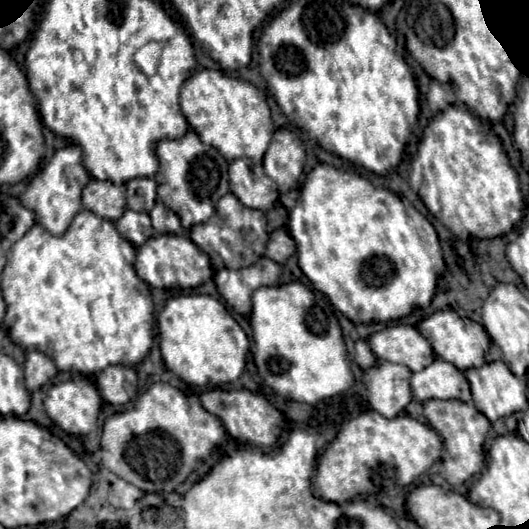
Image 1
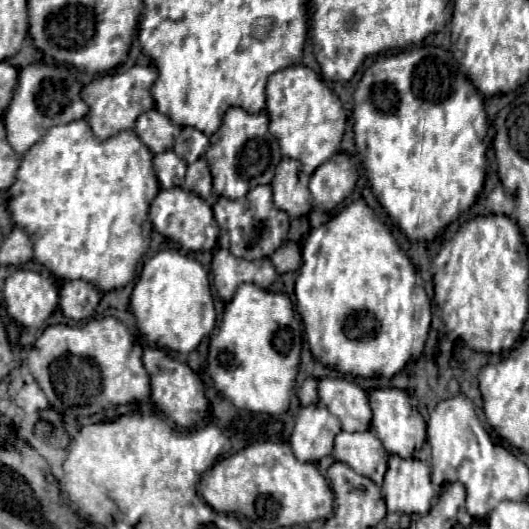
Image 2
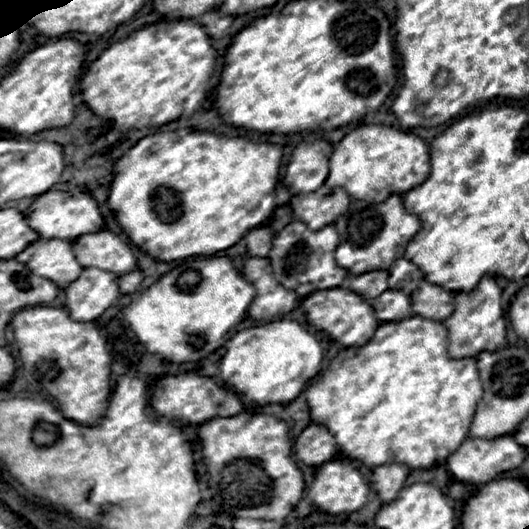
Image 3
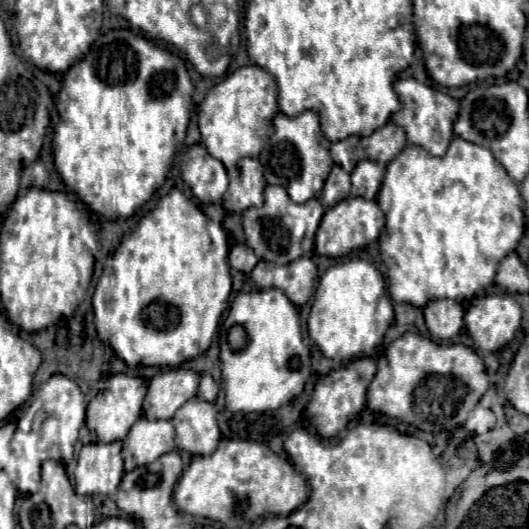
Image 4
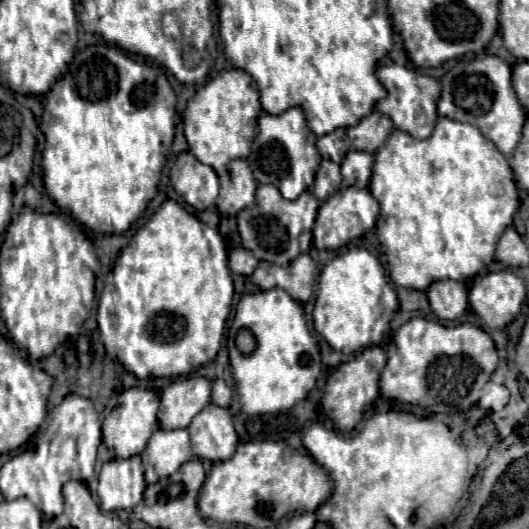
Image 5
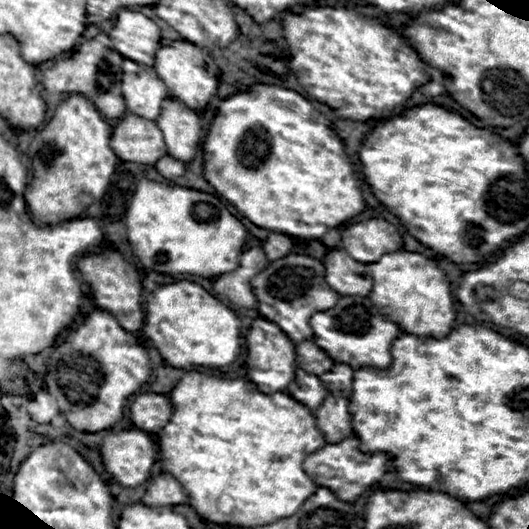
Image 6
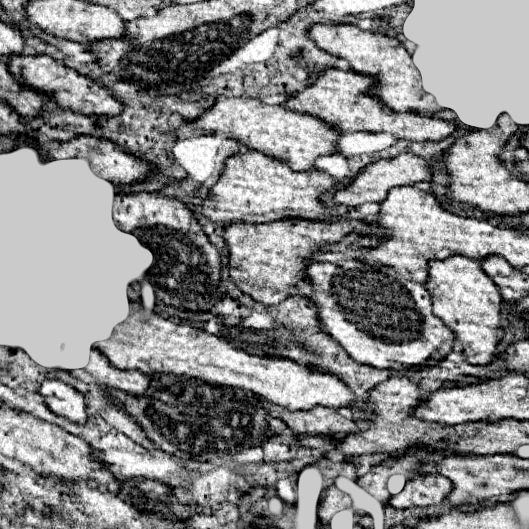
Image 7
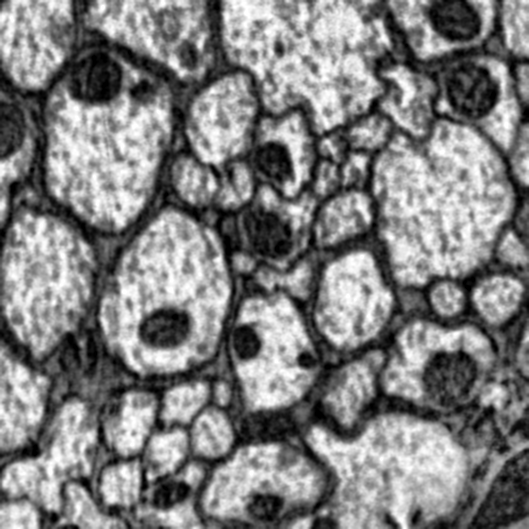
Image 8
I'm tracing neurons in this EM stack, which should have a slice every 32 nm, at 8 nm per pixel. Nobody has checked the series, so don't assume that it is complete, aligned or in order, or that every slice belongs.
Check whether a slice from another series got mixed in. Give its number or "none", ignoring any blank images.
7

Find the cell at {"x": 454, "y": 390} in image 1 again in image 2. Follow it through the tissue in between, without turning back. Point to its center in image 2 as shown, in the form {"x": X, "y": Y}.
{"x": 362, "y": 451}

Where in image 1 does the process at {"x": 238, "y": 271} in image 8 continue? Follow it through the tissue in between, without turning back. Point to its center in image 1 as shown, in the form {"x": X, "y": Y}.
{"x": 280, "y": 247}

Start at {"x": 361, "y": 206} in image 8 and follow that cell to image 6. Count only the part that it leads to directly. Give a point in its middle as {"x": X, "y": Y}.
{"x": 271, "y": 365}

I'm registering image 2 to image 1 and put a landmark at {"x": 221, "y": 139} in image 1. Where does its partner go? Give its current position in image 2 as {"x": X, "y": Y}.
{"x": 286, "y": 134}

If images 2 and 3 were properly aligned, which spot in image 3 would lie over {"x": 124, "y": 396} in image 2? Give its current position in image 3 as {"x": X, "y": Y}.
{"x": 209, "y": 448}

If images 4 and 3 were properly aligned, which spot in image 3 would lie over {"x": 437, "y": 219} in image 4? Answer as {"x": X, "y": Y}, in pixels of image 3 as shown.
{"x": 395, "y": 385}

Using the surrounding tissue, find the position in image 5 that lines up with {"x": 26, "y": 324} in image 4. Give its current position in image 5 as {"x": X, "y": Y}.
{"x": 33, "y": 348}

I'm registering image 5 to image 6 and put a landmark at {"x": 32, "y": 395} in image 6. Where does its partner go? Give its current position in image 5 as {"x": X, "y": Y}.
{"x": 487, "y": 411}

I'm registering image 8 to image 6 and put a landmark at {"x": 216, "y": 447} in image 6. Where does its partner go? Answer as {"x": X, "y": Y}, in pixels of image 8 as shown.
{"x": 449, "y": 224}

